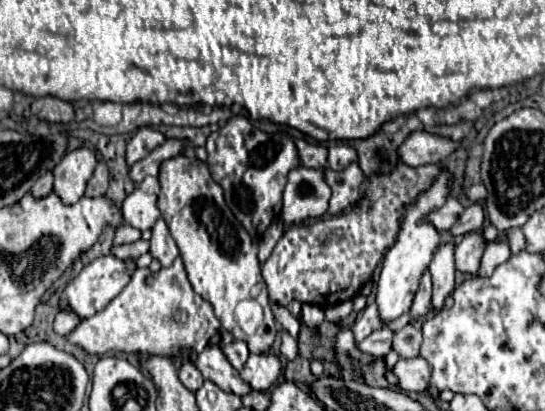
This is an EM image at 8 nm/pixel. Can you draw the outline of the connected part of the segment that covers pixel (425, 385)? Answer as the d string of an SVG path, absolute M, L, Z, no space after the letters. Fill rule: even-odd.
M423 357L399 359L391 369L397 375L397 387L403 393L429 391L429 363Z

